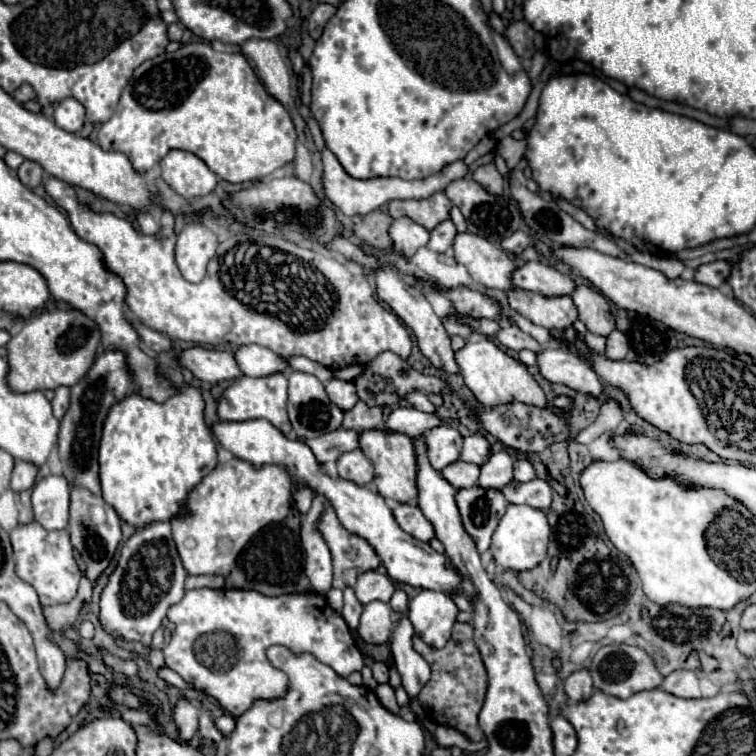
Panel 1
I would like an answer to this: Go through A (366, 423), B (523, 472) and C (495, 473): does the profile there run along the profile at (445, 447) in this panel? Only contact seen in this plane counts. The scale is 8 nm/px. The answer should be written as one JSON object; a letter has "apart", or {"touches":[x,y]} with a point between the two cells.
{"A":"apart","B":"apart","C":"apart"}

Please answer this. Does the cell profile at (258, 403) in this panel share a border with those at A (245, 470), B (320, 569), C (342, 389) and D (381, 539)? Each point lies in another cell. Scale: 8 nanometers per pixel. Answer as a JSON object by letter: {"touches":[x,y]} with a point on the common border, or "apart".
{"A":"apart","B":"apart","C":"apart","D":{"touches":[260,418]}}

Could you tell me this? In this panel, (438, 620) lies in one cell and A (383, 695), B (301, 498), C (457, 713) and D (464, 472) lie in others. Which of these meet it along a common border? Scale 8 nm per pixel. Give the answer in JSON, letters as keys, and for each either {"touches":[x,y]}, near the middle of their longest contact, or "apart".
{"A":"apart","B":"apart","C":{"touches":[430,645]},"D":"apart"}

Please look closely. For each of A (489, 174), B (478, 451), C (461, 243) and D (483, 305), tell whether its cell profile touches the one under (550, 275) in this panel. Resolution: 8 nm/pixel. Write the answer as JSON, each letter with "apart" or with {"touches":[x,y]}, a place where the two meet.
{"A":"apart","B":"apart","C":{"touches":[512,278]},"D":"apart"}

